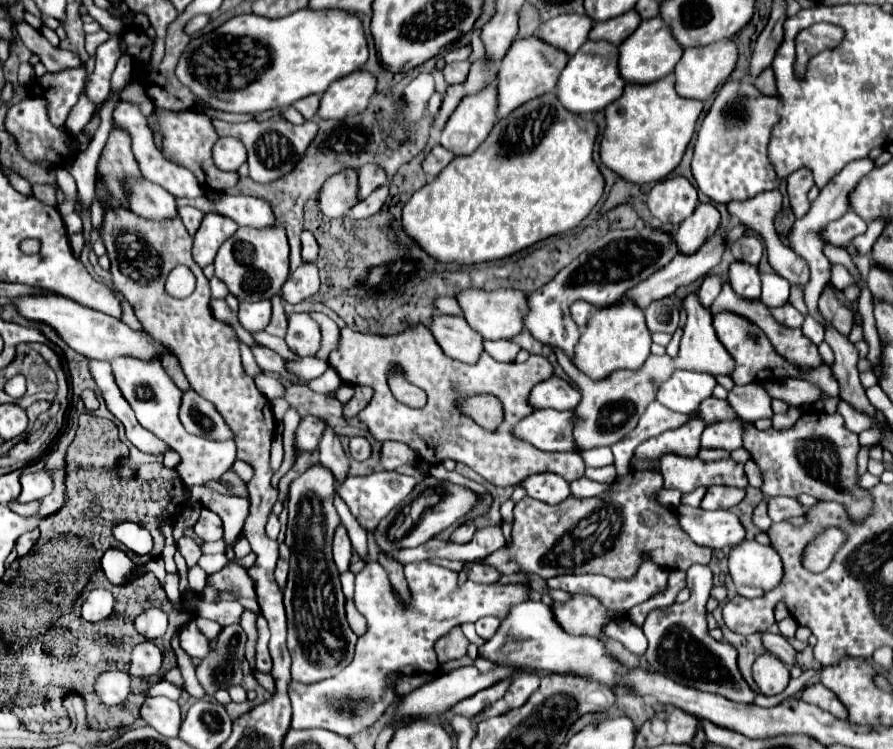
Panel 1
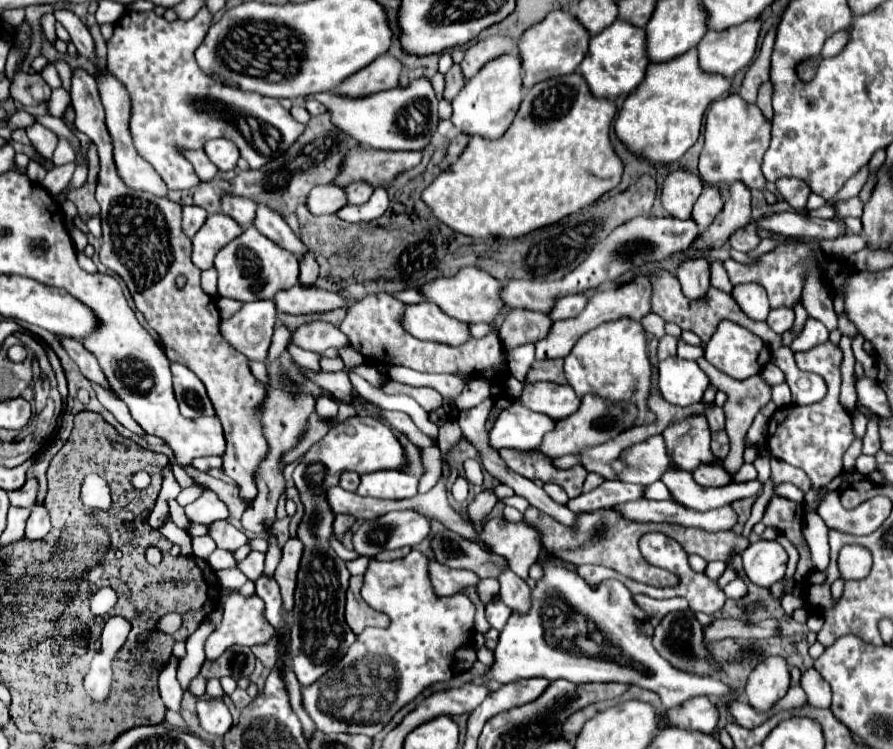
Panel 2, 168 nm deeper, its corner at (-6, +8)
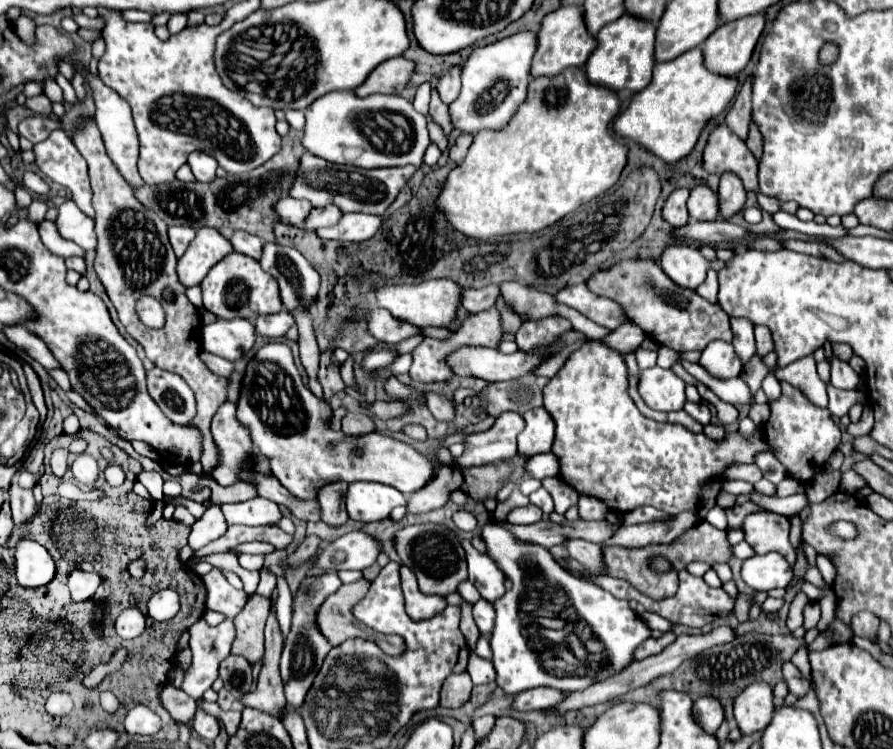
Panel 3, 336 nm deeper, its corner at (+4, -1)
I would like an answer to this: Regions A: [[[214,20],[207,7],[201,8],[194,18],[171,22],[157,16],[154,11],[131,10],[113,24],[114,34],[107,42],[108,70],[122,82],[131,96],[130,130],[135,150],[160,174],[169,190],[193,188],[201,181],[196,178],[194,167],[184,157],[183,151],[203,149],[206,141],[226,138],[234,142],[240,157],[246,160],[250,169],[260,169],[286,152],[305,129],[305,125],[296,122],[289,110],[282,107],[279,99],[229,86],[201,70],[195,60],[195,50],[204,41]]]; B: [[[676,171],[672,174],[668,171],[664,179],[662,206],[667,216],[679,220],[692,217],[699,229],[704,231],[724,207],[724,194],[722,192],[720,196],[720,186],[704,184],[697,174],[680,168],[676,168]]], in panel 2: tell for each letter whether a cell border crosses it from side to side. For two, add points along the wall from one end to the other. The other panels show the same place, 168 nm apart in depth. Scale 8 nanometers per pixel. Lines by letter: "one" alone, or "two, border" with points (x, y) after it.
A: one
B: two, border (705, 184), (693, 203), (691, 216)

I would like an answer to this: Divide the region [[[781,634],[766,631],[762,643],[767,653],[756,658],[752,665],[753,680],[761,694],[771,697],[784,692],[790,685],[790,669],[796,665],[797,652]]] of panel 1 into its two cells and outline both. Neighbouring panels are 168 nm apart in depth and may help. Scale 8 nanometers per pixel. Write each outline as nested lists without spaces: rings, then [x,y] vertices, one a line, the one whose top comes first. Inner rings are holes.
[[[766,631],[762,635],[762,643],[767,653],[774,654],[787,668],[792,669],[796,665],[797,652],[788,640],[779,633],[772,634],[771,631]]]
[[[764,653],[752,665],[753,680],[761,694],[771,697],[784,692],[790,685],[790,669],[772,653]]]

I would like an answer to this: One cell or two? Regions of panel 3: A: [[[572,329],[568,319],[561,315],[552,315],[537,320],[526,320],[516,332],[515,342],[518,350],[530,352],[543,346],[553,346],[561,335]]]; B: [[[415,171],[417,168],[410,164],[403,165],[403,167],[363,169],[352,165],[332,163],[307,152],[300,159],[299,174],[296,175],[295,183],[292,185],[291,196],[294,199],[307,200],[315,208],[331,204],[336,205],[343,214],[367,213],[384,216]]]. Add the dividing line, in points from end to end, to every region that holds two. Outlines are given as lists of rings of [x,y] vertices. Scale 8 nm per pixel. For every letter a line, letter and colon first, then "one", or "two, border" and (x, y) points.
A: one
B: one

